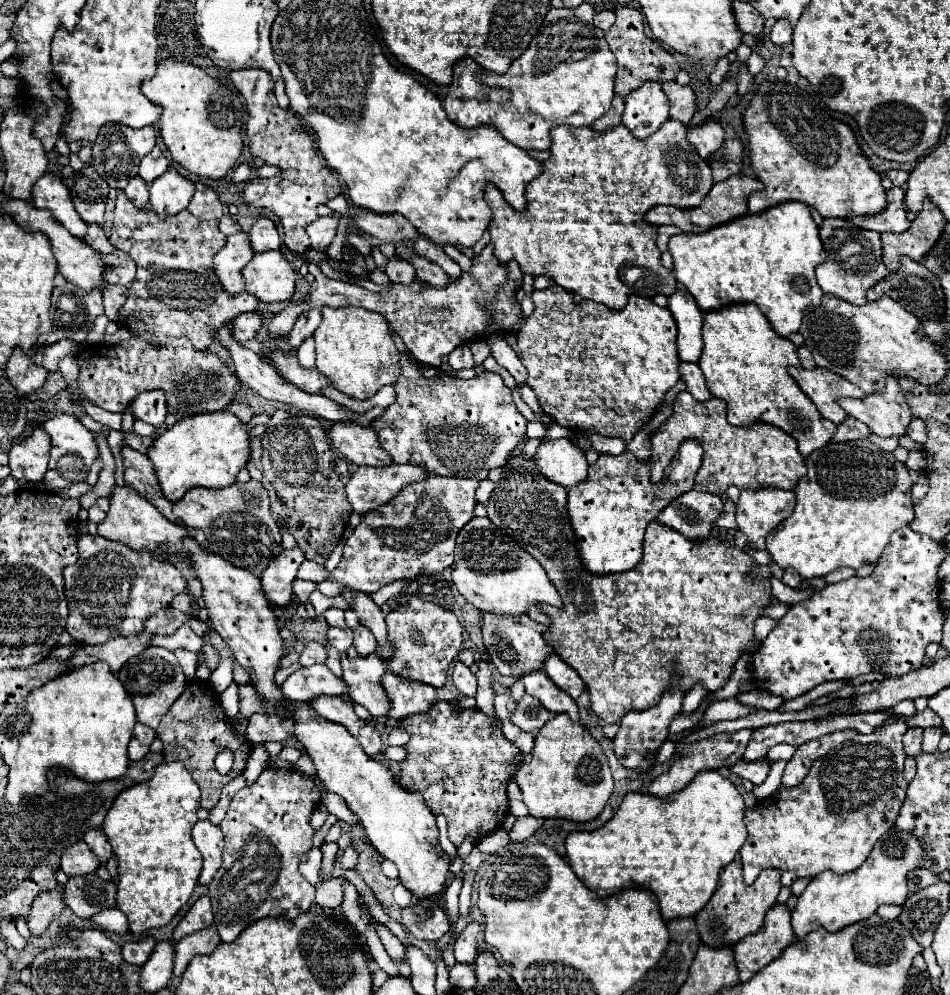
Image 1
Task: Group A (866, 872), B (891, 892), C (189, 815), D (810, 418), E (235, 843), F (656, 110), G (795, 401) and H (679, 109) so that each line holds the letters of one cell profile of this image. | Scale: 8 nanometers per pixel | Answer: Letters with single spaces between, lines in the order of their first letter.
A B
C
D G
E
F
H

